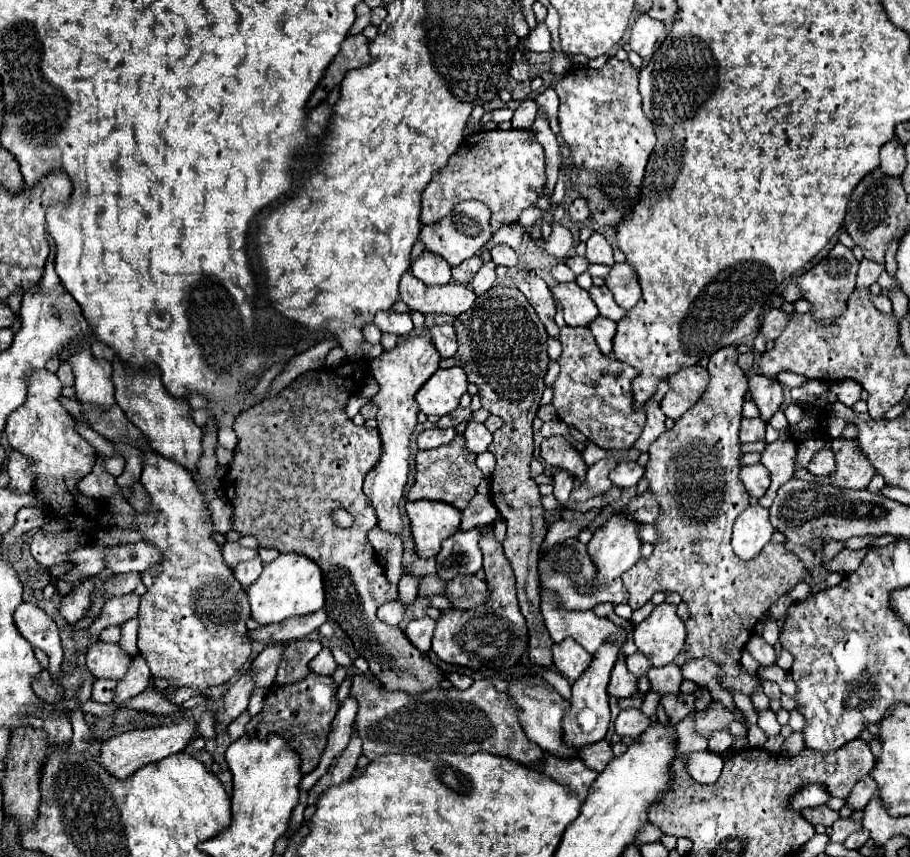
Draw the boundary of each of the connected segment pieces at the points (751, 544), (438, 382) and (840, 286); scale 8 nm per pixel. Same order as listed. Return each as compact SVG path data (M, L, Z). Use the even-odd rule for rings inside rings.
M758 506L746 508L734 522L732 532L732 548L734 554L742 560L752 560L760 554L760 550L770 542L772 524L768 520L768 510Z
M462 368L436 370L430 380L418 390L416 402L424 414L444 416L458 408L462 394L466 392L468 380Z
M836 244L830 254L818 262L812 270L804 272L796 284L802 290L802 298L806 298L812 304L812 314L818 322L822 324L832 324L834 318L846 308L846 300L848 296L854 292L856 288L856 272L858 272L860 262L854 258L852 250L846 248L844 244Z

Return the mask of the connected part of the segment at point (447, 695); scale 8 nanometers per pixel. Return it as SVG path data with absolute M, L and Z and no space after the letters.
M354 674L350 696L358 700L354 728L362 738L362 754L376 760L384 754L474 754L490 752L524 766L544 758L544 750L532 744L520 724L518 706L508 694L498 692L490 680L476 680L468 690L434 688L418 696L390 692L368 674Z

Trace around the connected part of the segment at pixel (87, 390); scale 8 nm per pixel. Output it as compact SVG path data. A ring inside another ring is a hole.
M82 350L74 356L68 356L74 376L76 376L76 394L82 404L96 404L110 408L114 404L114 386L112 386L112 368L106 360L96 360L90 350Z

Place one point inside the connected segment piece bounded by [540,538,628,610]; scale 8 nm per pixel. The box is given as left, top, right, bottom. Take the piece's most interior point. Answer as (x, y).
(567, 569)

